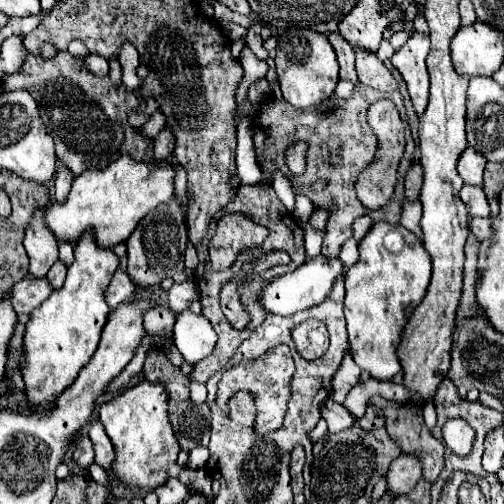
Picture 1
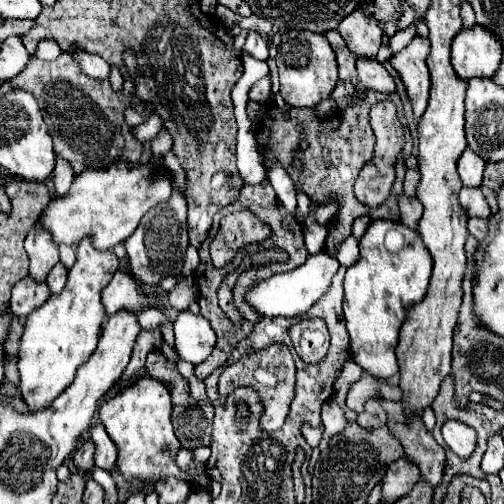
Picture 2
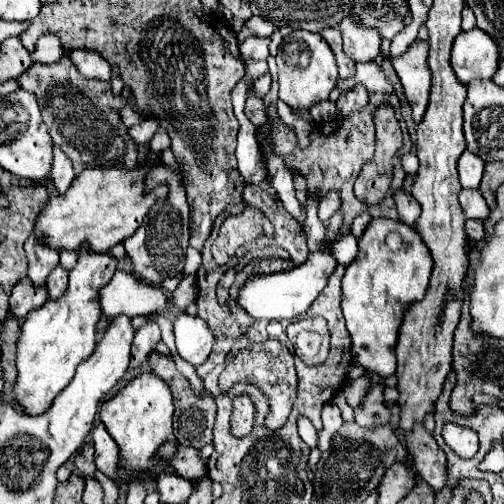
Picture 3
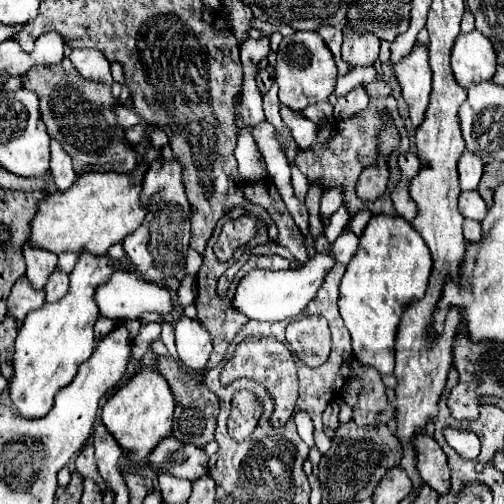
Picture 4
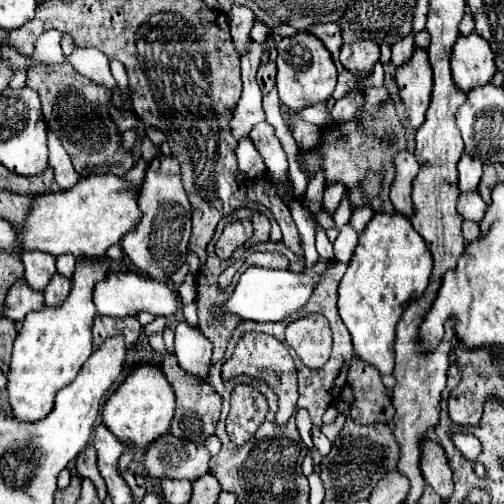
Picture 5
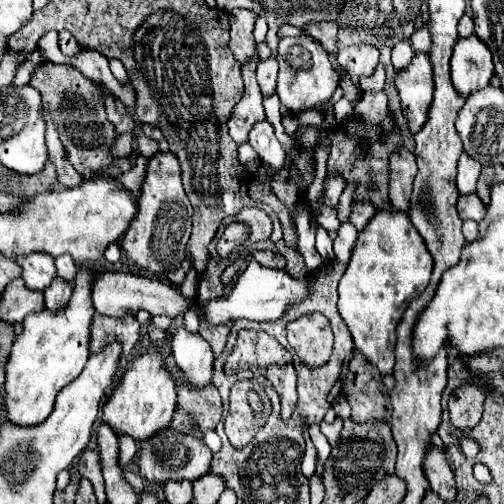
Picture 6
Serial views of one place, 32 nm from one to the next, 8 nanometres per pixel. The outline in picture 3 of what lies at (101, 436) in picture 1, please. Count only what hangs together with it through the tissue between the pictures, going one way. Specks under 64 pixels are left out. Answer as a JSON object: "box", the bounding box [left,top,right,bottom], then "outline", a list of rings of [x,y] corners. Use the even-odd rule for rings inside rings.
{"box":[92,424,118,478],"outline":[[[104,424],[92,428],[92,442],[96,446],[96,468],[110,478],[116,478],[118,470],[118,446],[112,436],[106,432]]]}

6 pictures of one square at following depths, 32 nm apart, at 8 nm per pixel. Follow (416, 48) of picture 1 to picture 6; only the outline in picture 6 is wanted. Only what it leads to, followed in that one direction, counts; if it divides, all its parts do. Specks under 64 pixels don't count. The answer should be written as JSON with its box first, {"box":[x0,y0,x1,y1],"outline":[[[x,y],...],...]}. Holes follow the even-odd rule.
{"box":[396,54,434,134],"outline":[[[416,54],[404,70],[396,72],[396,88],[402,100],[404,114],[408,118],[408,126],[412,134],[416,134],[426,122],[434,92],[432,66],[428,54]]]}

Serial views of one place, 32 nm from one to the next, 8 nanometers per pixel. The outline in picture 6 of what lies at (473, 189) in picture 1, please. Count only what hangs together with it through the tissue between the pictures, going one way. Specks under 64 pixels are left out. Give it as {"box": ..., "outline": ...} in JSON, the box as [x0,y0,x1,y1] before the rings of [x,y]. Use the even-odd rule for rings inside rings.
{"box":[458,192,486,222],"outline":[[[476,192],[472,194],[462,194],[458,198],[458,214],[462,220],[476,220],[480,222],[486,214],[486,204],[476,196]]]}

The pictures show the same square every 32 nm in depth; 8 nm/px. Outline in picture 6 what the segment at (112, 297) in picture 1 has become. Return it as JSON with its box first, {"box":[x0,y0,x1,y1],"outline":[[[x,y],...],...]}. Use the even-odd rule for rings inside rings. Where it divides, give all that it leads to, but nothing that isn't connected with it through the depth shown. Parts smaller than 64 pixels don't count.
{"box":[92,272,188,318],"outline":[[[102,272],[98,280],[92,284],[92,302],[98,314],[104,316],[126,316],[126,314],[136,314],[138,310],[146,310],[152,316],[156,314],[168,314],[172,318],[180,316],[186,312],[188,302],[182,298],[182,294],[172,288],[166,282],[154,280],[154,278],[144,278],[136,274],[126,274],[126,272]]]}

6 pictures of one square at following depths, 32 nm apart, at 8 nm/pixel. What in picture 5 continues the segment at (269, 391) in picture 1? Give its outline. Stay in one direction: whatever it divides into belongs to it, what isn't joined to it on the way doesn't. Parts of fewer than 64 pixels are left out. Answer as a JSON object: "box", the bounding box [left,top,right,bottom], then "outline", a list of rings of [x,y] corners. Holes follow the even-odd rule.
{"box":[222,334,298,426],"outline":[[[244,334],[242,340],[236,344],[234,354],[224,362],[222,378],[232,380],[242,374],[246,374],[254,380],[266,382],[272,388],[272,392],[278,396],[278,412],[274,418],[278,426],[284,424],[296,412],[296,400],[298,400],[296,368],[294,368],[294,360],[290,356],[290,350],[282,342],[278,342],[272,336],[264,336],[264,334]]]}

